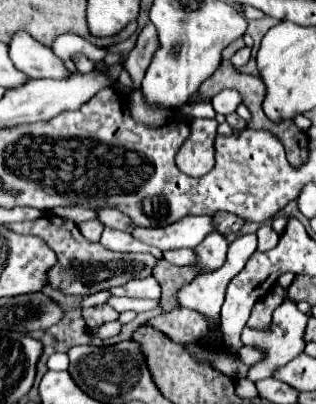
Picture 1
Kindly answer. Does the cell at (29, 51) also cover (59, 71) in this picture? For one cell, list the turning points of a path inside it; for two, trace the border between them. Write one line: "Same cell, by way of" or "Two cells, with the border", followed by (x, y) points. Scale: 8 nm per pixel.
Same cell, by way of (45, 64)

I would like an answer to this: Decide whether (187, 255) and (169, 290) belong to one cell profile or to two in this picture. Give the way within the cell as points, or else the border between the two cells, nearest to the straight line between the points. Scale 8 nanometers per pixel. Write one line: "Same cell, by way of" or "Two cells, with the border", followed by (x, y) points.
Two cells, with the border (164, 259), (167, 259), (169, 262), (172, 262), (173, 264), (179, 266), (196, 265)

